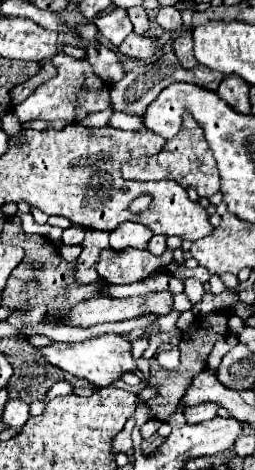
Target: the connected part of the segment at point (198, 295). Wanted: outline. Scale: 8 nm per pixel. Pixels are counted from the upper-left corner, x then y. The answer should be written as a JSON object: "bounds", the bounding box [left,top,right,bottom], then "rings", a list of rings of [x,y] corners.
{"bounds":[182,279,204,305],"rings":[[[182,279],[184,281],[184,291],[186,291],[186,297],[190,299],[190,303],[192,305],[196,305],[196,303],[200,303],[202,301],[202,297],[204,297],[204,287],[202,287],[202,283],[200,281],[190,281],[190,279]]]}

